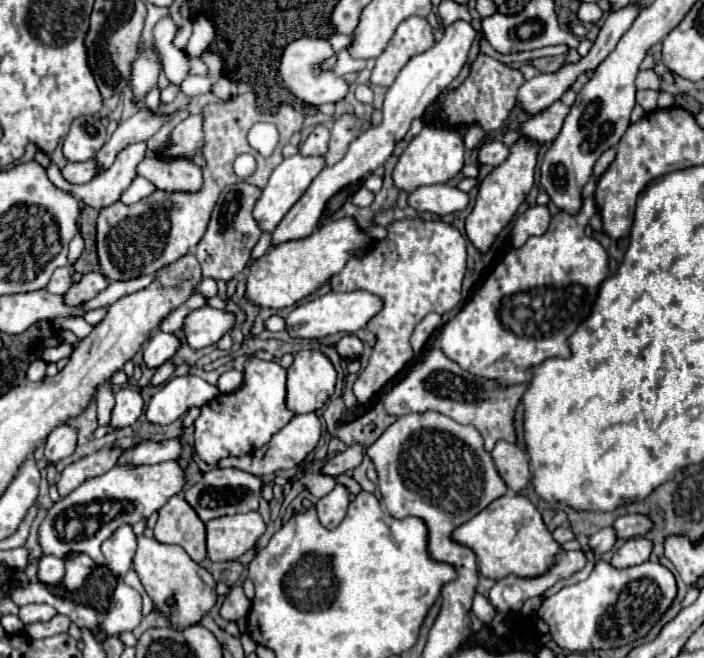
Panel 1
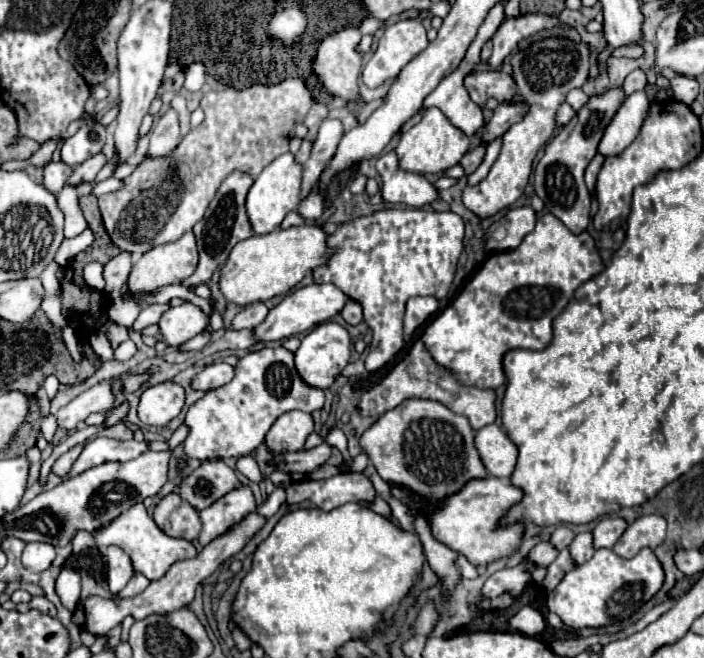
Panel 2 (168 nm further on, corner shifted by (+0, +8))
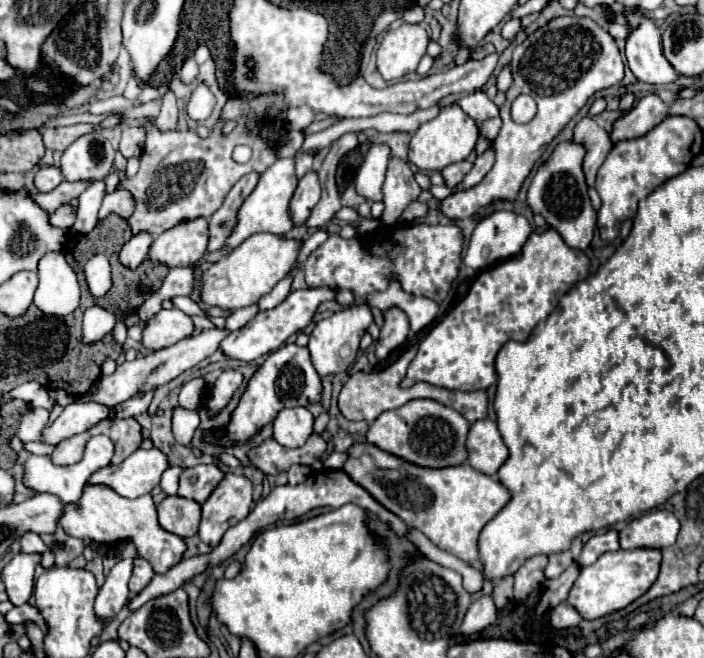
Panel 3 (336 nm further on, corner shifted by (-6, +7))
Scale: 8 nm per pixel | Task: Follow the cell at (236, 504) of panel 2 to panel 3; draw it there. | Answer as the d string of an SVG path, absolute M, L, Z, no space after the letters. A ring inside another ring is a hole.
M224 474L212 496L202 504L198 536L210 546L218 546L224 532L244 520L252 506L252 482L246 476Z

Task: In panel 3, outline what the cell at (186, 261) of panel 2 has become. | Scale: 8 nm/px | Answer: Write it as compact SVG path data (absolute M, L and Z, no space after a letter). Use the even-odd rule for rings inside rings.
M184 220L184 224L176 224L168 232L160 234L148 252L148 258L154 262L166 262L170 268L174 266L194 266L204 254L208 246L208 220Z

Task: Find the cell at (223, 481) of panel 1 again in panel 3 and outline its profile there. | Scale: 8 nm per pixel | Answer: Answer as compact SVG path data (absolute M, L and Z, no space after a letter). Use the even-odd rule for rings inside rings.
M198 464L192 468L184 468L180 474L178 496L192 498L198 504L202 504L218 486L222 476L224 474L218 470L216 464Z

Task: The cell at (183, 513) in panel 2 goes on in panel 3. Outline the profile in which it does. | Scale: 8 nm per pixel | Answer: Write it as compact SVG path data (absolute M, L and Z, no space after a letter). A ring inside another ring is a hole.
M168 496L158 506L158 520L166 532L180 538L194 536L200 522L200 504L180 496Z

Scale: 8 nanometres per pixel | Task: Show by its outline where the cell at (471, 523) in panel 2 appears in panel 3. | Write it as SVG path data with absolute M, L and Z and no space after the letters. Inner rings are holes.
M354 442L346 454L348 460L342 470L352 476L356 484L410 528L426 534L440 550L446 550L464 562L478 560L480 530L500 512L500 506L510 500L508 490L494 476L484 476L470 464L460 464L456 468L420 468L368 442Z

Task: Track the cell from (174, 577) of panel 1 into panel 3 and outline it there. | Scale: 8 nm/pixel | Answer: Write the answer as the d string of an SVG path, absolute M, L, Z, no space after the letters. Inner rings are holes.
M86 484L82 490L82 496L76 504L64 504L64 512L58 520L58 524L64 528L68 536L74 538L90 538L94 542L116 542L116 540L130 540L134 542L138 554L146 558L156 574L168 572L174 562L182 560L182 554L186 550L186 544L180 536L166 532L156 518L156 506L152 502L150 494L144 494L136 500L118 496L112 492L112 488L104 484Z

